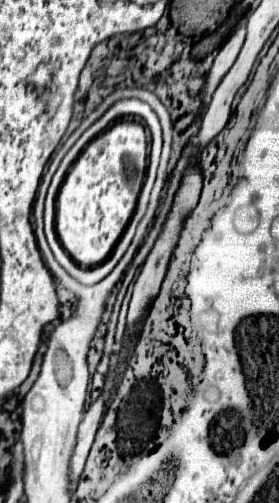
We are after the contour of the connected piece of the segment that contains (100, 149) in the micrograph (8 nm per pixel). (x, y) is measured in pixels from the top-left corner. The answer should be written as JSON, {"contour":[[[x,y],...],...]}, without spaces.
{"contour":[[[117,121],[99,133],[75,159],[55,203],[55,229],[63,249],[81,267],[95,267],[107,259],[127,227],[145,179],[147,135],[137,121]]]}

